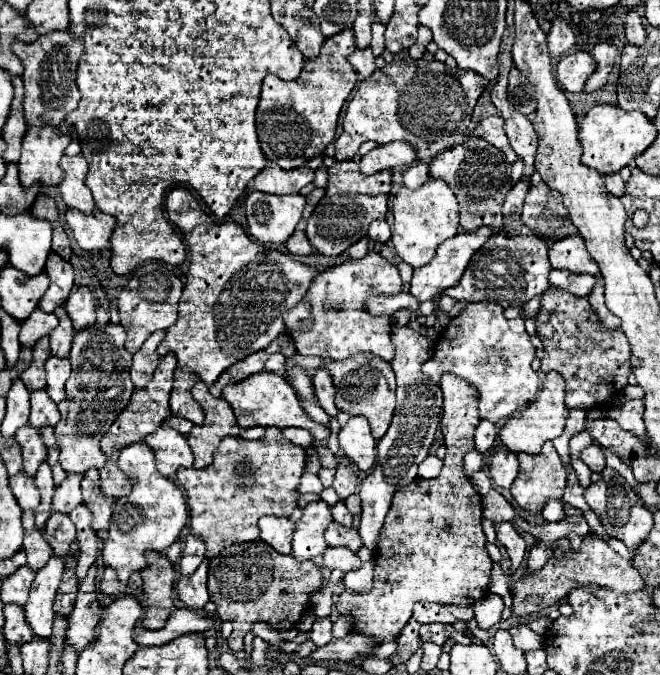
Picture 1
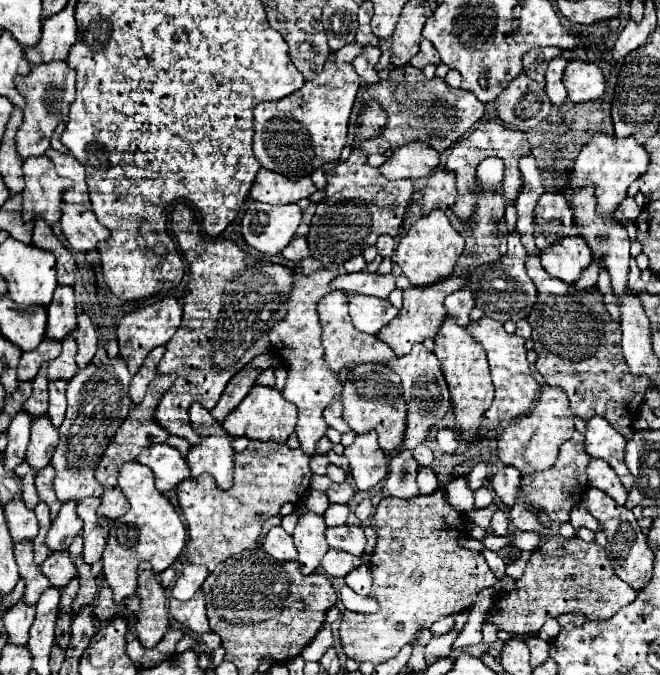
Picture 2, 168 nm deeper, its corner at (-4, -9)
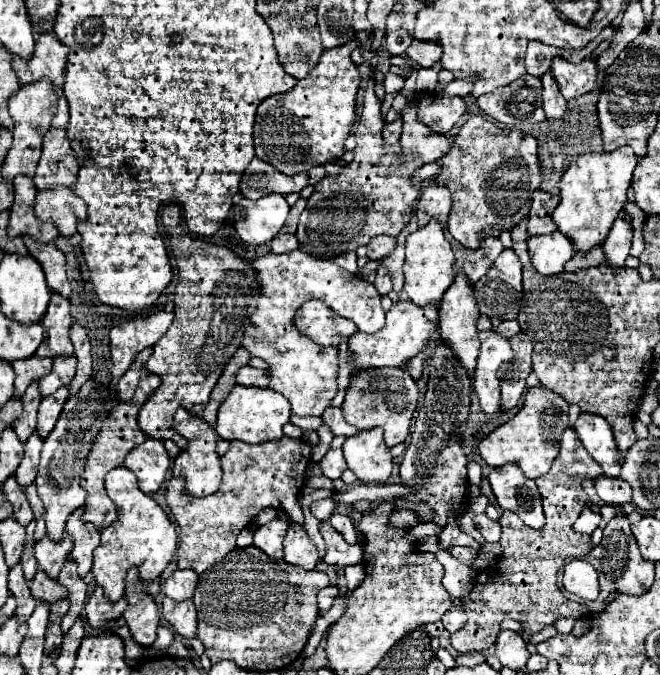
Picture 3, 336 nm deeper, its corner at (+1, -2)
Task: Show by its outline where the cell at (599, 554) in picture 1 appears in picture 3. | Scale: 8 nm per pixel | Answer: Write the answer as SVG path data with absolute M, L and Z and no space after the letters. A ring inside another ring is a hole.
M568 426L560 438L560 452L552 462L550 470L536 478L536 486L542 492L542 504L546 514L546 526L542 530L532 530L514 512L502 512L502 560L490 570L490 578L476 578L470 596L464 600L464 610L468 614L466 626L450 636L450 644L460 652L486 650L496 642L498 626L504 618L512 618L526 624L530 634L542 630L546 624L554 624L558 616L586 618L588 608L574 600L560 584L564 566L576 558L586 556L592 550L590 534L574 532L572 524L586 506L586 492L582 480L592 480L602 474L602 468L586 454L582 442L578 442L576 430Z

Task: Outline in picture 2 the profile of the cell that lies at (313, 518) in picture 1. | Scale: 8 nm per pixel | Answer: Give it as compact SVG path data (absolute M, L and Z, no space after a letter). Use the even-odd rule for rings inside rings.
M305 513L299 517L297 527L293 531L295 547L299 551L299 565L303 575L311 575L317 571L323 555L327 553L329 545L325 541L325 521L321 515Z

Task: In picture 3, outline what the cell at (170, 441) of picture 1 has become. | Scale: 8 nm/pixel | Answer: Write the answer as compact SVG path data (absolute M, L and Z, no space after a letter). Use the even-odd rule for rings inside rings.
M146 438L146 442L134 446L128 452L124 466L138 476L140 490L144 490L146 494L154 494L166 480L168 470L172 466L172 458L168 456L162 440Z

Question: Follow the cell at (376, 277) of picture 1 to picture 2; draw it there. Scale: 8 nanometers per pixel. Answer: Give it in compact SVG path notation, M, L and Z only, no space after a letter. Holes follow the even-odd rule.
M331 291L327 293L319 305L317 305L321 329L323 329L323 347L325 347L325 357L327 357L327 367L335 373L339 373L347 363L383 363L383 361L393 361L395 353L391 347L383 341L379 341L375 335L361 333L353 327L351 317L349 317L349 307L347 307L347 297L343 291Z

